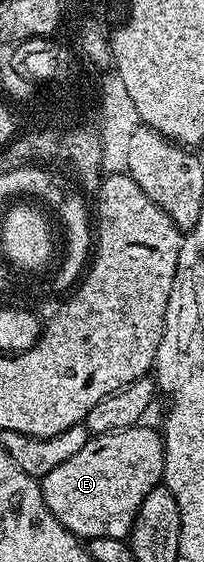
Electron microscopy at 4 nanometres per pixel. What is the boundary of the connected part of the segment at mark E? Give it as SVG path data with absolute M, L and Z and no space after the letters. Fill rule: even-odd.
M138 424L128 427L126 430L107 432L90 437L87 444L83 444L83 448L79 448L79 452L75 452L75 456L63 460L63 464L59 464L59 468L51 468L51 472L47 472L45 477L40 479L41 495L47 504L47 508L55 516L55 520L59 520L59 524L63 524L63 528L67 528L72 534L76 534L78 539L88 540L91 538L123 538L128 539L129 533L133 530L133 525L137 519L137 513L141 510L143 500L147 500L147 492L151 492L155 487L162 485L165 476L165 439L160 429L152 430L146 424Z

